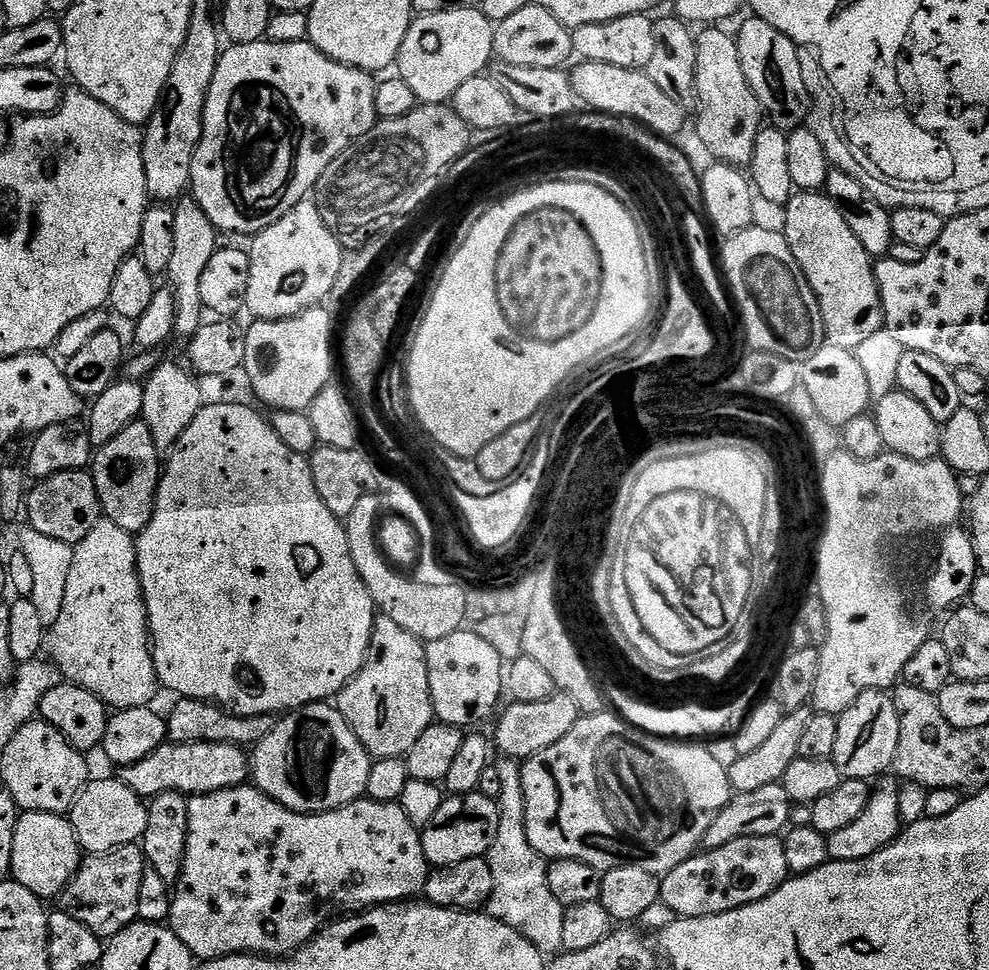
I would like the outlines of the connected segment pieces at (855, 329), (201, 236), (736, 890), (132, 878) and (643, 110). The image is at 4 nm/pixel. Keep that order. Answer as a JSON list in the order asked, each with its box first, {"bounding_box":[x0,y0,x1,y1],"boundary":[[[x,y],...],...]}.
[{"bounding_box":[783,191,884,350],"boundary":[[[797,191],[783,212],[784,236],[820,303],[825,341],[855,350],[866,338],[884,327],[873,257],[862,250],[862,242],[858,242],[854,230],[846,226],[842,210],[838,210],[823,191]]]},{"bounding_box":[166,198,218,338],"boundary":[[[184,198],[174,208],[174,254],[170,258],[170,266],[166,273],[167,287],[171,288],[176,303],[175,335],[191,338],[196,335],[202,324],[205,308],[202,302],[202,274],[210,258],[214,258],[218,247],[218,229],[210,222],[207,214],[200,209],[194,198]]]},{"bounding_box":[660,836,790,918],"boundary":[[[780,836],[766,838],[738,838],[734,842],[726,842],[726,846],[709,848],[691,856],[682,866],[674,866],[662,877],[660,882],[660,904],[668,907],[676,918],[702,918],[717,916],[735,908],[758,902],[766,898],[774,890],[778,890],[789,879],[790,873],[786,866],[786,850]]]},{"bounding_box":[58,844,146,938],"boundary":[[[128,844],[109,852],[89,855],[81,863],[72,881],[58,897],[59,911],[70,914],[74,922],[82,922],[95,936],[111,938],[137,919],[138,889],[146,871],[143,847]]]},{"bounding_box":[570,62,685,138],"boundary":[[[587,62],[577,63],[576,69],[571,69],[570,75],[572,85],[576,91],[577,97],[581,101],[584,100],[589,109],[594,112],[605,112],[611,116],[624,116],[627,120],[635,120],[637,124],[644,125],[651,132],[655,132],[657,136],[665,138],[676,138],[676,135],[684,128],[684,112],[685,109],[675,100],[670,98],[670,94],[665,94],[658,85],[644,70],[622,70],[622,66],[606,66],[605,64],[590,64]]]}]

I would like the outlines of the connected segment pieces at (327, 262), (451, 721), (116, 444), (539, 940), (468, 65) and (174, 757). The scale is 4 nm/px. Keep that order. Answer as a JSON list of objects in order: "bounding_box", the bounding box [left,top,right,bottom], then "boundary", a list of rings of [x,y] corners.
[{"bounding_box":[246,198,346,320],"boundary":[[[312,198],[298,202],[298,206],[291,208],[274,226],[256,233],[248,252],[250,282],[246,297],[247,311],[252,311],[256,320],[286,320],[308,308],[317,307],[334,286],[339,267],[346,255],[345,249],[340,249],[340,240],[336,236],[339,235],[329,228]]]},{"bounding_box":[424,630,506,730],"boundary":[[[461,630],[454,634],[446,634],[446,638],[430,640],[424,644],[426,654],[426,674],[430,678],[430,698],[432,699],[432,714],[439,723],[458,726],[468,730],[497,711],[496,703],[500,700],[500,692],[506,688],[506,661],[474,630]]]},{"bounding_box":[90,420,162,534],"boundary":[[[136,420],[122,434],[99,445],[90,464],[94,486],[98,490],[100,511],[114,526],[138,534],[150,522],[156,505],[156,491],[162,475],[162,453],[156,448],[144,421]]]},{"bounding_box":[486,759,565,954],"boundary":[[[501,759],[495,765],[502,782],[502,794],[499,798],[500,809],[498,810],[498,834],[494,834],[494,846],[490,846],[486,857],[490,866],[490,874],[494,874],[494,890],[490,894],[486,911],[498,922],[506,922],[510,930],[518,930],[526,942],[533,944],[539,952],[556,954],[562,949],[562,918],[565,906],[554,898],[548,881],[549,861],[530,846],[530,838],[526,838],[526,794],[522,790],[522,764],[518,760]]]},{"bounding_box":[398,6,494,104],"boundary":[[[450,6],[445,12],[430,14],[429,16],[416,16],[412,21],[410,30],[402,42],[402,50],[398,61],[399,79],[414,90],[420,104],[448,104],[452,96],[462,86],[462,82],[470,82],[470,78],[481,75],[484,68],[494,56],[492,38],[494,25],[484,17],[479,8],[466,8],[463,6]]]},{"bounding_box":[118,742,250,798],"boundary":[[[166,742],[154,750],[142,762],[125,764],[119,769],[118,778],[134,794],[151,798],[167,792],[180,792],[189,798],[205,796],[218,790],[239,788],[250,780],[250,756],[239,744],[226,742],[190,742],[173,744]]]}]

